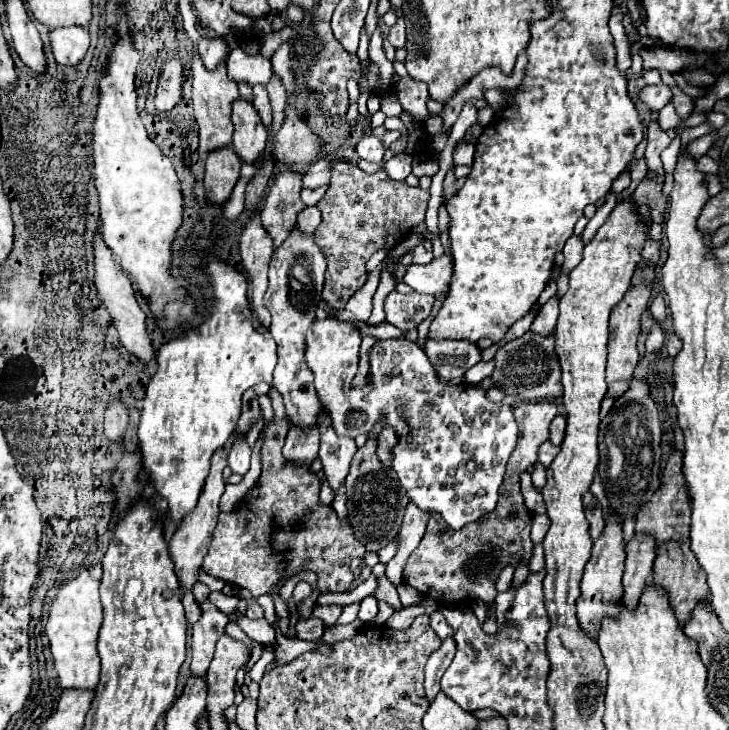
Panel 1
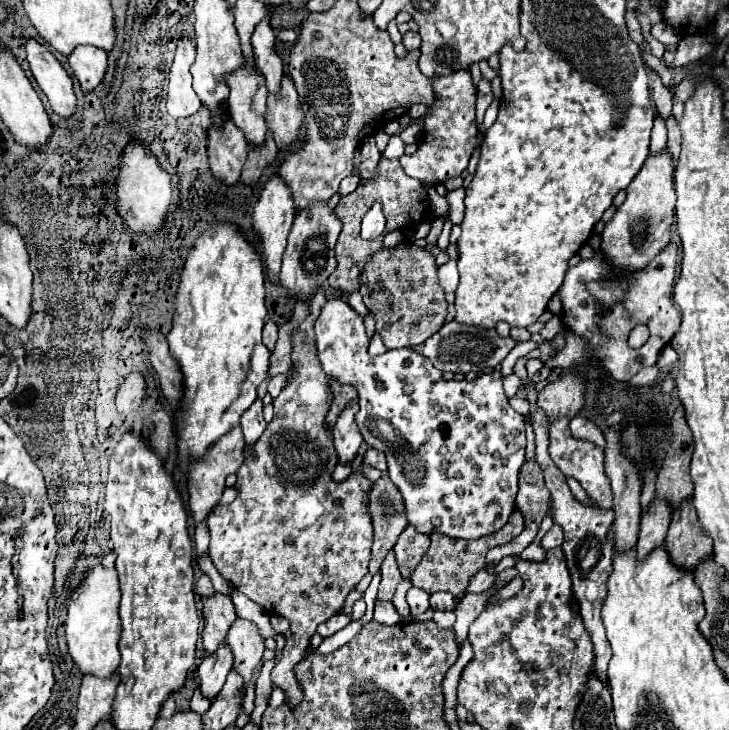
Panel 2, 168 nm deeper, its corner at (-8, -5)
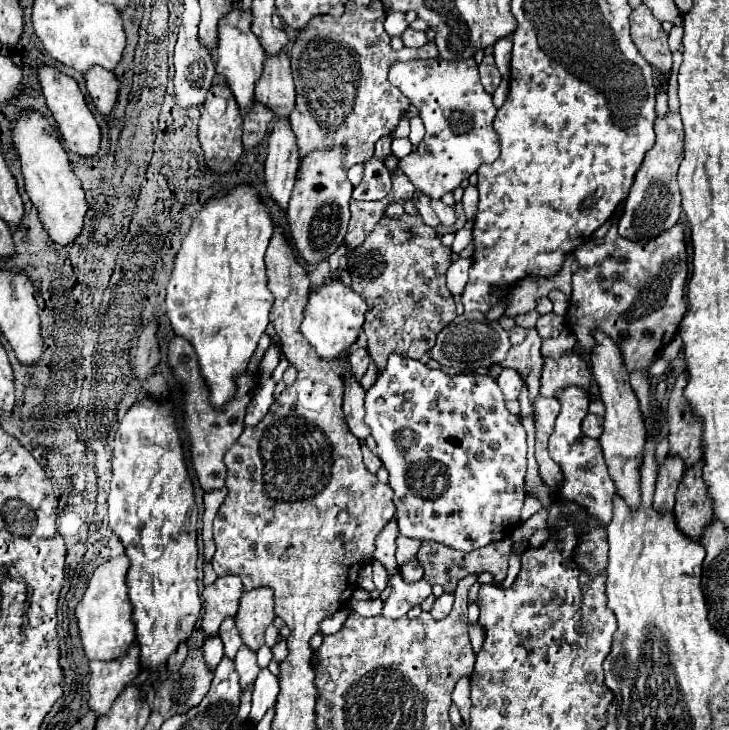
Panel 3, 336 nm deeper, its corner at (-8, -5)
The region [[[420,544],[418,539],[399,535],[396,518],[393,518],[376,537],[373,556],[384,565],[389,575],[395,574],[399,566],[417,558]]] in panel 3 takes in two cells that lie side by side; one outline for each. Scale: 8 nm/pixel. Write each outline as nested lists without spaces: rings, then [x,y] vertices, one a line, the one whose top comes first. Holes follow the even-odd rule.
[[[396,518],[390,519],[389,523],[380,530],[375,540],[375,551],[373,556],[375,560],[380,561],[388,574],[395,574],[399,570],[399,565],[395,559],[397,548],[396,539],[399,536]]]
[[[399,535],[396,539],[396,544],[397,548],[395,551],[395,559],[399,566],[417,558],[417,551],[421,544],[418,539],[411,539],[409,537]]]

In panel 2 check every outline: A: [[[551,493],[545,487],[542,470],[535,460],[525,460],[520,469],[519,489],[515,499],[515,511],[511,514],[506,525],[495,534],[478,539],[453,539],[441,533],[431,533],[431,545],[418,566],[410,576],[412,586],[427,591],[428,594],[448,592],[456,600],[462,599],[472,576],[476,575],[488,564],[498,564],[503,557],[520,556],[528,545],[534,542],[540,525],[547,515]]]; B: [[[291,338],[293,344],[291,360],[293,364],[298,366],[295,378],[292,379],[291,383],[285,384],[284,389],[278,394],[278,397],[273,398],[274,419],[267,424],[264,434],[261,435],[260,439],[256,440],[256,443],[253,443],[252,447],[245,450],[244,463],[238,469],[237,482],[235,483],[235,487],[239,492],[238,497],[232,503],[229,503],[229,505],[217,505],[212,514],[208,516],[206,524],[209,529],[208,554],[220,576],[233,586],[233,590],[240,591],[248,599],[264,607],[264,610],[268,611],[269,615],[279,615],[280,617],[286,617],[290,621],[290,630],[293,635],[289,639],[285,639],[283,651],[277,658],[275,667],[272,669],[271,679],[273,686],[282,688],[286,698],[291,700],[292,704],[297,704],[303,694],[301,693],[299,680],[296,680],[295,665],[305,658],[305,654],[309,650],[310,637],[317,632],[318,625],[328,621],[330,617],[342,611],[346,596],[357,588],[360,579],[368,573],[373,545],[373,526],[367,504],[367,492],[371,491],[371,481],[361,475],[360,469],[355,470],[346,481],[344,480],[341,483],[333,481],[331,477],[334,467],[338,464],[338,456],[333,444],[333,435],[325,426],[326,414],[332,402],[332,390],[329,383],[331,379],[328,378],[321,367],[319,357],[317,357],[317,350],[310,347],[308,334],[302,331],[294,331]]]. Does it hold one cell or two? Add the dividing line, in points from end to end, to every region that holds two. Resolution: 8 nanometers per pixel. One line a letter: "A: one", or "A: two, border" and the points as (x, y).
A: two, border (515, 508), (522, 515), (522, 529), (510, 541), (489, 549), (485, 555), (486, 564)
B: one

